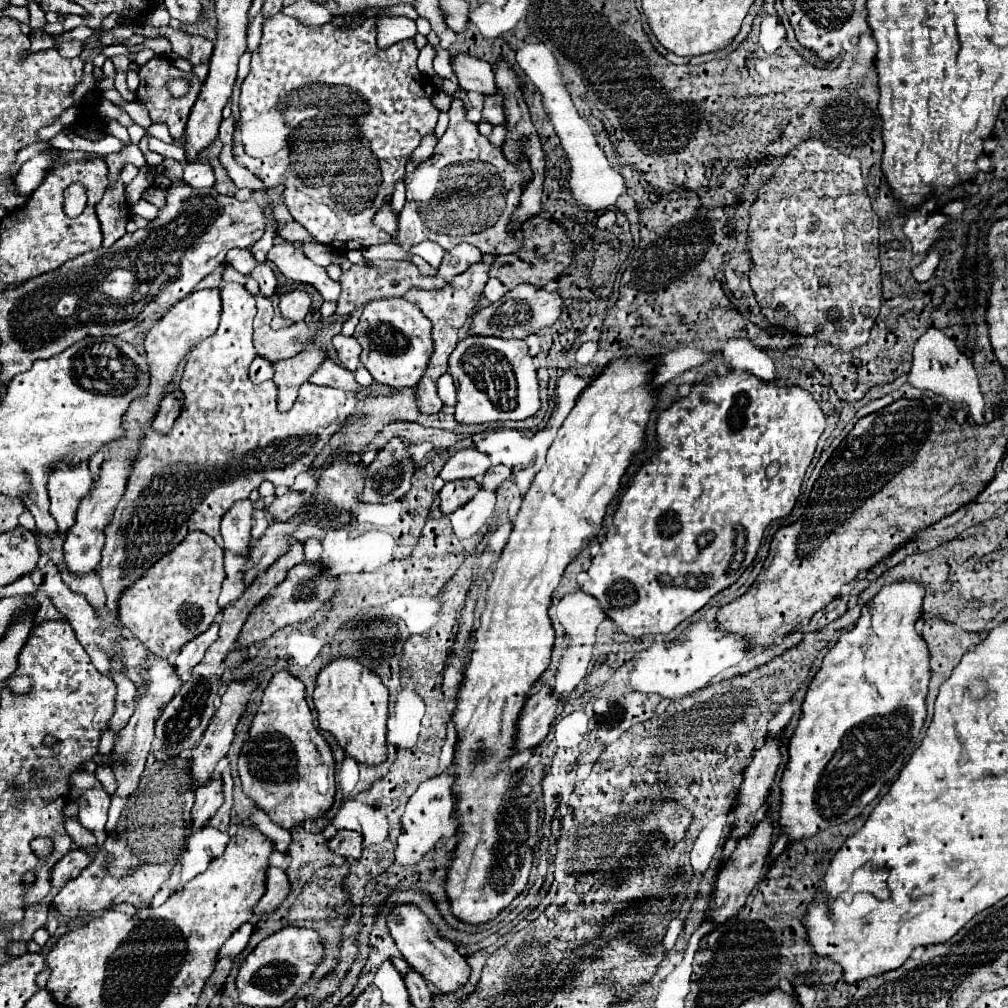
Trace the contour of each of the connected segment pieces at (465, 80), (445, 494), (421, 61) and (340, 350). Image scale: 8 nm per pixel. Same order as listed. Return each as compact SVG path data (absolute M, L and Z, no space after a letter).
M458 55L452 63L454 73L458 77L458 85L466 91L480 91L484 95L498 93L498 87L494 83L494 71L492 65L486 61L480 61L470 55Z
M458 479L458 481L450 481L442 487L440 495L440 511L444 515L454 513L456 509L460 509L462 505L466 505L478 491L480 491L480 483L476 483L474 479Z
M426 45L426 47L420 51L420 57L418 57L418 69L420 69L422 75L430 75L430 77L434 77L432 59L434 59L434 49L432 49L430 45Z
M336 335L332 339L334 343L334 349L338 353L338 359L340 359L340 365L350 369L350 371L356 371L358 367L358 357L360 357L360 347L358 347L358 341L354 337L346 337L346 335Z

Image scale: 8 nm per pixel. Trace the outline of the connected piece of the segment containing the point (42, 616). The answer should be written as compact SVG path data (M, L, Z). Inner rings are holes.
M50 599L42 601L42 607L38 609L38 615L34 615L34 623L44 623L46 619L62 619L62 615L58 615L58 609L52 607Z

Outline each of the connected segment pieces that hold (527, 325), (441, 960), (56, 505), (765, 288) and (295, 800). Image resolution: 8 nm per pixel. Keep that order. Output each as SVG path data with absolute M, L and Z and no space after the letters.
M518 285L510 289L500 301L474 315L470 335L498 335L504 339L526 339L528 335L550 327L562 313L562 297L556 291L546 291L534 285Z
M414 903L396 905L386 915L386 925L390 929L392 939L398 945L398 951L404 955L408 965L414 967L422 977L430 979L438 987L440 993L452 993L468 981L470 967L468 967L466 959L456 951L452 941L438 935L438 929L434 927L434 923L428 919L426 913L420 911L418 905L414 905Z
M62 463L62 467L58 467L58 471L54 471L50 477L50 513L62 533L68 533L76 523L78 505L90 493L90 489L92 475L88 471L88 463L80 463L78 467L68 467L68 463Z
M816 139L794 147L764 189L760 189L760 195L750 209L748 237L748 249L754 261L750 285L756 293L762 315L772 325L798 335L816 335L820 341L842 349L860 347L868 341L870 329L880 311L882 283L878 259L878 215L872 211L870 197L864 189L858 159L850 159Z
M286 669L274 673L264 689L262 703L252 719L248 739L238 757L238 775L244 793L266 811L266 815L286 827L324 815L334 803L334 757L328 741L312 723L306 703L304 683Z

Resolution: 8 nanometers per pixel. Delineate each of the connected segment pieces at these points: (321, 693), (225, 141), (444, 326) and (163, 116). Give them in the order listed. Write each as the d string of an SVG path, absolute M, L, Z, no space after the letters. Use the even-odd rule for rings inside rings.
M338 657L330 661L326 667L320 669L314 689L314 707L318 711L318 725L320 729L330 731L338 745L356 761L378 765L386 761L386 721L388 721L388 687L382 683L382 679L364 667L354 657Z
M231 116L227 119L223 119L219 127L218 137L223 145L232 146L233 133L235 130L235 120Z
M478 263L478 265L472 265L468 271L464 271L462 275L456 275L442 289L426 291L426 289L412 287L404 295L410 303L418 305L428 315L428 319L434 325L434 329L432 329L432 335L434 335L434 355L432 355L432 359L428 363L426 375L422 375L422 383L418 383L418 387L416 387L420 411L436 413L436 411L442 409L442 401L436 395L436 379L448 371L446 359L448 359L454 343L458 343L458 329L466 323L466 319L468 319L468 315L470 315L470 311L472 311L478 295L482 293L482 289L484 289L484 285L488 281L488 269L490 269L490 263Z
M162 55L152 57L146 65L142 65L142 69L138 73L140 73L140 85L138 85L138 91L136 91L136 99L148 109L152 123L164 123L164 125L168 125L172 139L184 139L186 123L188 123L188 117L190 117L190 109L192 109L192 105L194 105L194 101L196 101L196 97L200 93L202 83L192 73L184 73L178 67L174 67ZM170 79L188 79L190 81L190 91L184 97L172 97L168 87L166 87L166 83Z

